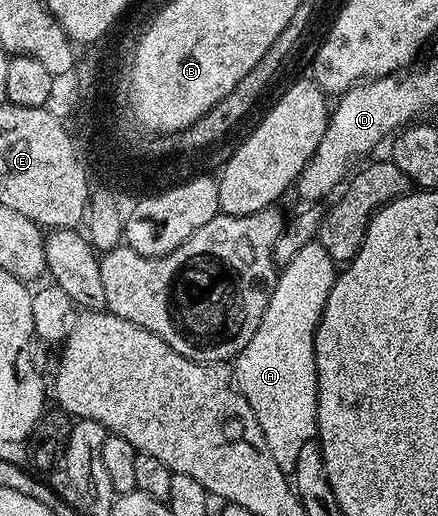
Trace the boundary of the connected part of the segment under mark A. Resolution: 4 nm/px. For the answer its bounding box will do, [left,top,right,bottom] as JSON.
[232,240,336,475]

